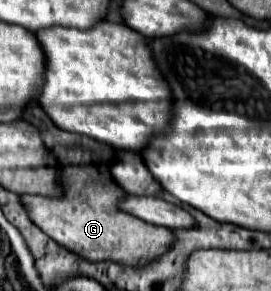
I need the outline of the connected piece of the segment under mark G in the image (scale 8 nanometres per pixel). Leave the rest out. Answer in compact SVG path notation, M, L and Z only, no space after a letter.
M37 103L29 105L25 111L25 121L39 125L45 133L45 143L51 153L63 161L71 161L71 171L65 171L65 195L63 197L41 197L41 195L23 195L23 203L29 209L33 223L47 233L53 241L63 245L65 249L81 255L87 261L113 261L121 265L145 267L145 263L153 263L153 259L165 255L169 247L175 243L175 235L169 229L157 227L141 221L119 209L119 203L127 197L127 193L115 183L111 175L113 155L115 151L109 145L103 145L95 139L87 139L81 135L71 135L61 131L57 125L53 127L51 119L37 107Z

